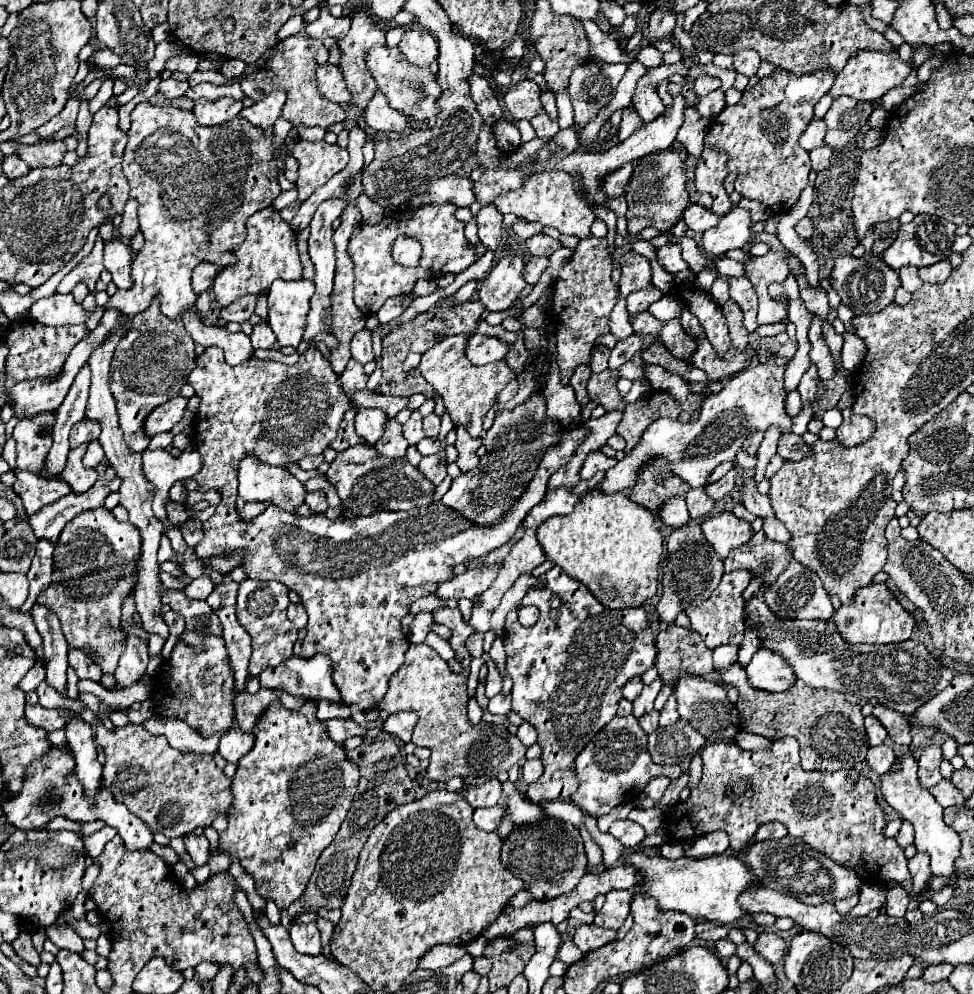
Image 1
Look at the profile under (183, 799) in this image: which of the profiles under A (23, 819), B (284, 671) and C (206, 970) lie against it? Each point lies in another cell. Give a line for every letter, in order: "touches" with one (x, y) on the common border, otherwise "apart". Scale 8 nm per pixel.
A: touches (128, 809)
B: apart
C: apart

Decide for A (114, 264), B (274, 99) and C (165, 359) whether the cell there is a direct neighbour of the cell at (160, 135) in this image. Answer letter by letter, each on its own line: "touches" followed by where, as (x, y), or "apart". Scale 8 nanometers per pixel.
A: touches (131, 276)
B: touches (252, 124)
C: touches (167, 317)

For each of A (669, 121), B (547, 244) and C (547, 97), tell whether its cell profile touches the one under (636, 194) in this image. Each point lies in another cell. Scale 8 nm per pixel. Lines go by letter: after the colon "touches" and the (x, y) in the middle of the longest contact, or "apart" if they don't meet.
A: touches (652, 153)
B: apart
C: apart

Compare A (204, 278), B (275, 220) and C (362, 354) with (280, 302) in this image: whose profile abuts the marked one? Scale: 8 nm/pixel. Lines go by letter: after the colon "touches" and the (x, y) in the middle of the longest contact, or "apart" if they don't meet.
A: apart
B: touches (285, 280)
C: apart

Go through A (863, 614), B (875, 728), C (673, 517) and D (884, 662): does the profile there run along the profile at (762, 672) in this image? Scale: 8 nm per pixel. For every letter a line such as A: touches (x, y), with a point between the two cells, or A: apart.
A: apart
B: apart
C: apart
D: touches (782, 657)

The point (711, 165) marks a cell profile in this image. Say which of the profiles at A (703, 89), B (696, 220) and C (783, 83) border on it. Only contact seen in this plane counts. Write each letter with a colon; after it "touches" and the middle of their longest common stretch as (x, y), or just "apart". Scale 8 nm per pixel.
A: apart
B: touches (715, 211)
C: touches (720, 151)

